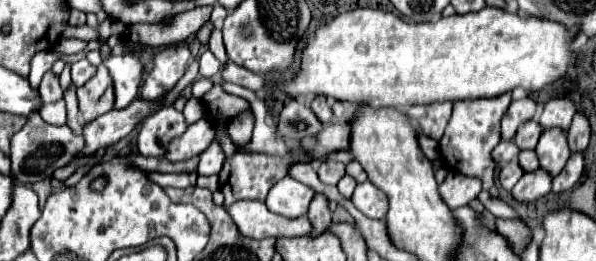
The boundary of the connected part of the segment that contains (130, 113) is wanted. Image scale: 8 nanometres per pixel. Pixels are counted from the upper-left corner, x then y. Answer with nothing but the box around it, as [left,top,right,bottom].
[73,99,163,161]

